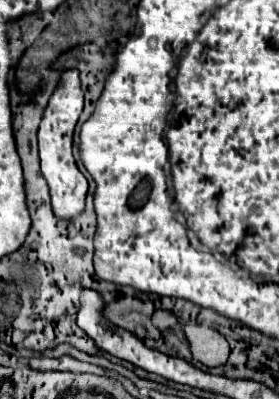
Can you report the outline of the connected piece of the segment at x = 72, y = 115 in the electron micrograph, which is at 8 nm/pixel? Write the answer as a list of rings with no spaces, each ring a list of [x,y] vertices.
[[[66,70],[66,72],[62,72],[58,86],[48,100],[48,106],[44,108],[44,116],[42,116],[42,122],[38,128],[42,174],[50,186],[52,210],[58,218],[68,218],[68,220],[82,214],[86,192],[88,192],[88,182],[86,182],[84,174],[78,170],[74,156],[72,156],[72,136],[74,136],[76,122],[82,114],[82,106],[84,106],[84,92],[80,88],[78,70]]]

